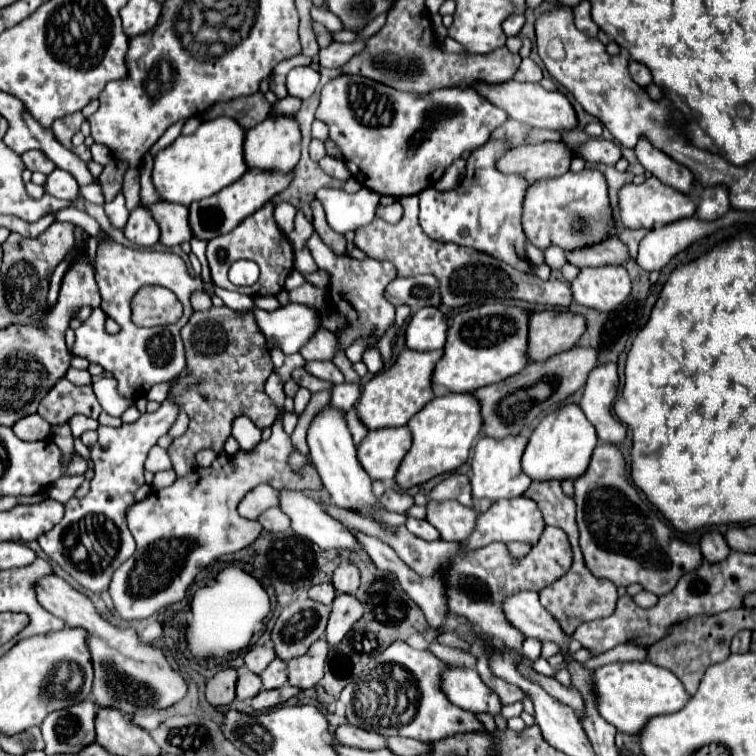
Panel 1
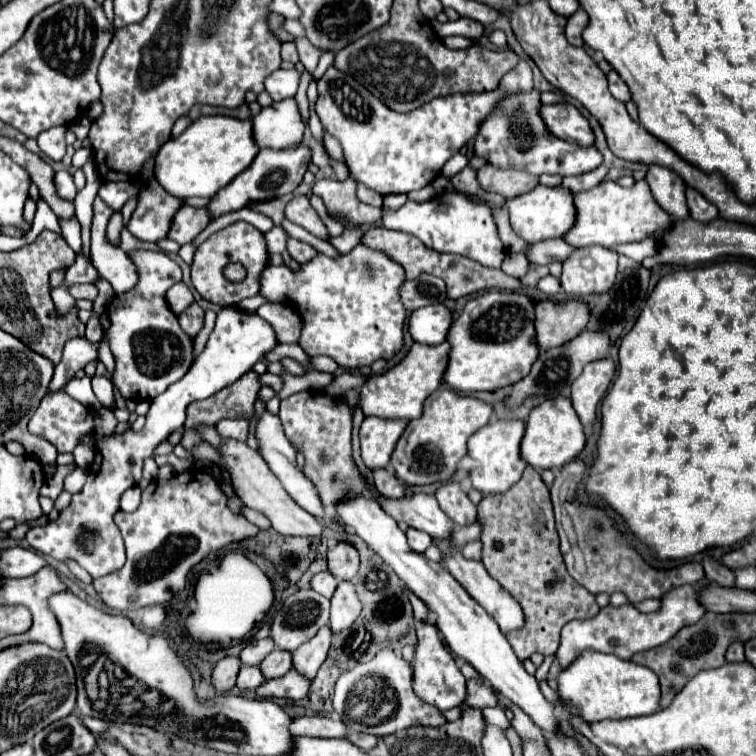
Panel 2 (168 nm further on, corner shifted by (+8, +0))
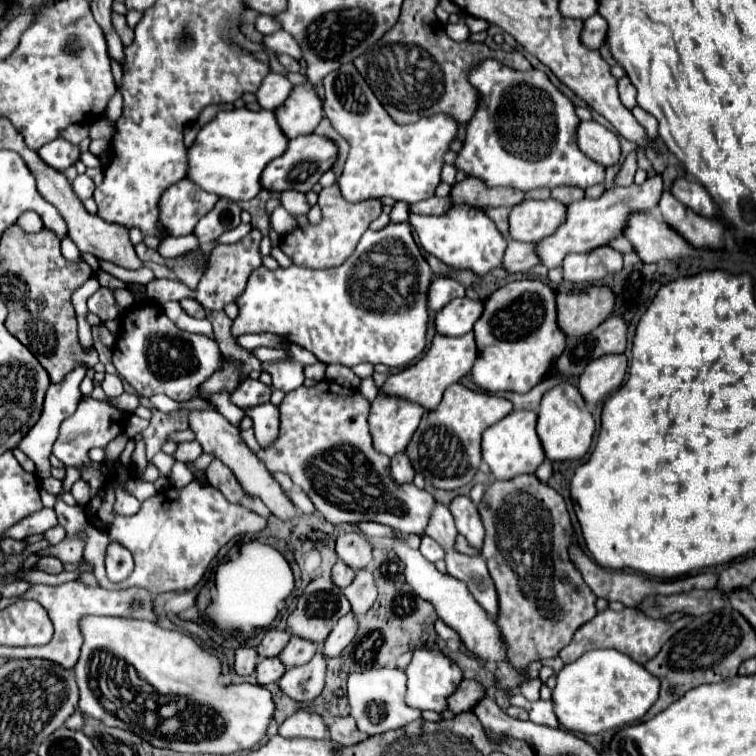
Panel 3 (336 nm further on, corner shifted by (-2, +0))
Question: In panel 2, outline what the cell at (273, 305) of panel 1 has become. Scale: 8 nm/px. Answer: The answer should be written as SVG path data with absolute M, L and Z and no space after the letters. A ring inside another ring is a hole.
M264 304L258 310L258 316L266 318L278 332L278 340L282 344L298 344L302 332L302 318L300 314L286 304Z

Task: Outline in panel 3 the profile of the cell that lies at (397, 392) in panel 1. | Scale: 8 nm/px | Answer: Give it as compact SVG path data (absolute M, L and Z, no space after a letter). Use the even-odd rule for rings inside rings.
M472 332L464 334L464 336L458 336L458 338L436 334L434 340L432 340L430 350L418 362L408 366L406 370L402 370L398 374L392 374L380 390L384 394L402 396L402 398L406 398L410 402L416 402L426 410L434 410L440 404L444 390L450 384L458 382L462 376L466 376L472 370L476 356L478 356L478 350L476 350L476 342L474 342Z

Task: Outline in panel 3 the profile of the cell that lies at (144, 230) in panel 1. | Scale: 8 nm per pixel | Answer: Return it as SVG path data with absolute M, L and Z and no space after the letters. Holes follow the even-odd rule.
M188 178L172 184L160 200L160 224L170 236L186 236L198 220L206 216L218 202L216 194L194 186Z

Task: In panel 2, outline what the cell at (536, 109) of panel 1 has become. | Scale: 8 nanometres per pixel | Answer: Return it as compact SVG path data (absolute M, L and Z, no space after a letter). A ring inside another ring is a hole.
M568 102L542 104L540 116L550 134L578 146L594 144L594 134L588 120Z

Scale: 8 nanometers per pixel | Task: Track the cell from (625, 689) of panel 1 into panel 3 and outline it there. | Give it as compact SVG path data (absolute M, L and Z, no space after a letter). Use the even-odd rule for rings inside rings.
M590 650L558 672L552 690L554 714L570 732L600 734L640 720L656 702L658 690L658 678L648 674L644 666L638 666L626 654L616 650Z

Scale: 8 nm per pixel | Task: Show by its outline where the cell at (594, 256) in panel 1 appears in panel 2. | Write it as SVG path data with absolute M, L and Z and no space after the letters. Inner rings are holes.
M552 238L552 240L532 244L526 256L532 264L552 264L552 262L562 262L564 258L568 258L572 250L576 248L568 246L568 242L564 242L562 238Z

